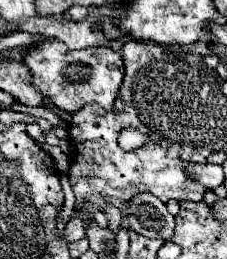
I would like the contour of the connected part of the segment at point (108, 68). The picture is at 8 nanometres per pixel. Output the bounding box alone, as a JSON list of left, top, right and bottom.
[22,39,124,113]

